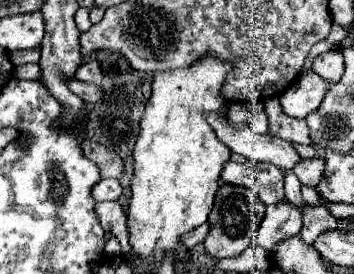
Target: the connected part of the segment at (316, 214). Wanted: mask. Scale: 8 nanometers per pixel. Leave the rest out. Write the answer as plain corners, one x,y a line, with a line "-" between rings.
314,207
314,209
304,209
304,227
300,231
300,237
312,245
312,239
320,235
320,231
326,229
336,229
338,221
332,217
332,213
326,207

